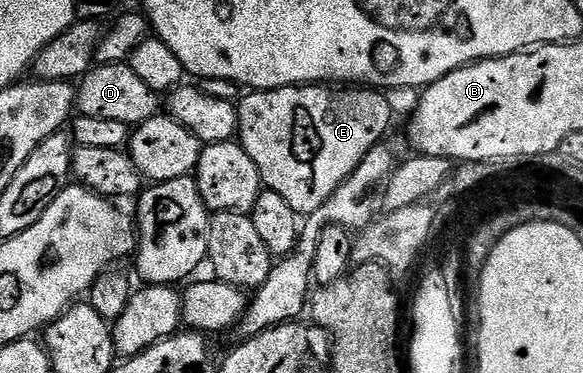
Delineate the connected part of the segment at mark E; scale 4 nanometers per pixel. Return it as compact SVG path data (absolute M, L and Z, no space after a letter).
M326 83L289 85L279 89L250 91L237 102L237 140L248 151L252 163L262 176L266 189L276 191L299 215L309 215L338 190L356 171L356 167L369 155L371 149L383 140L395 120L392 107L388 107L386 93L373 87L331 87Z

